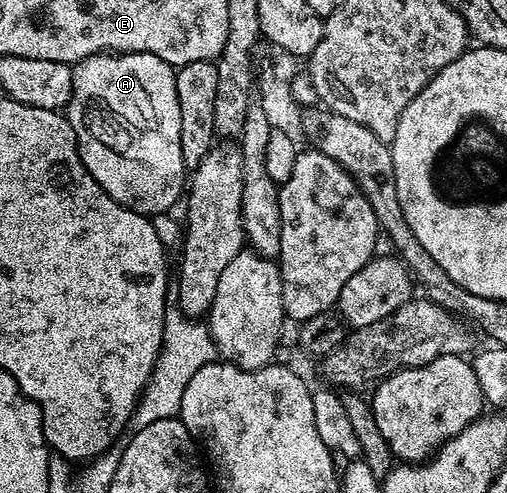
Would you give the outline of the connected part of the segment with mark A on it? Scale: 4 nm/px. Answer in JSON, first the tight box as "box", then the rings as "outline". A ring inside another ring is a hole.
{"box":[64,51,188,215],"outline":[[[107,51],[97,53],[91,57],[85,57],[83,61],[77,62],[72,70],[72,95],[70,96],[70,102],[67,103],[64,110],[64,116],[70,120],[70,126],[76,135],[78,154],[82,160],[82,165],[92,175],[92,179],[96,179],[98,186],[109,197],[116,199],[116,203],[126,205],[132,211],[143,215],[166,213],[178,200],[179,204],[183,200],[184,190],[188,185],[188,167],[184,163],[184,155],[180,147],[180,99],[176,95],[175,66],[164,63],[164,59],[160,59],[151,53],[119,53],[117,51]]]}

